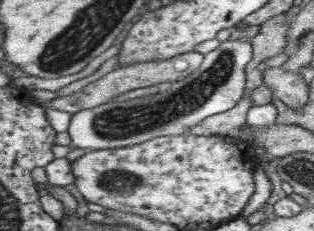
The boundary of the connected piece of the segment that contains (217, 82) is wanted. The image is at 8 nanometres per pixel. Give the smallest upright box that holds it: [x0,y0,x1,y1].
[67,40,252,151]

